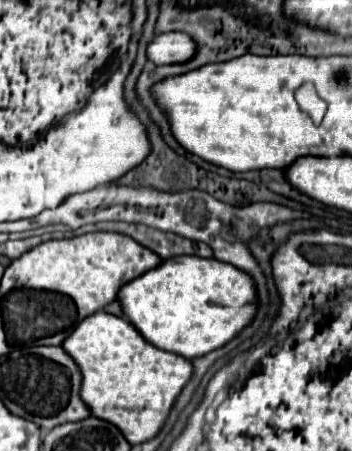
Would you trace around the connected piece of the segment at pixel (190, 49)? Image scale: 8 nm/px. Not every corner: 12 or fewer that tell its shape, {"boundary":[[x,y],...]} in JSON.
{"boundary":[[184,32],[156,34],[146,46],[154,64],[186,62],[196,44]]}

